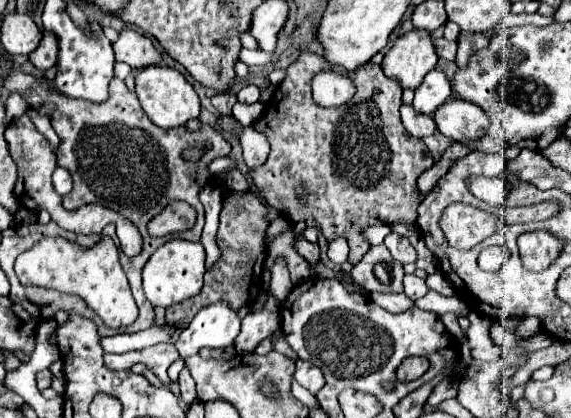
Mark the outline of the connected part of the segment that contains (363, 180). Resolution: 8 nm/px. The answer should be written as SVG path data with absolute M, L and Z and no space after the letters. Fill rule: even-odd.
M301 53L299 59L285 69L283 83L267 101L263 117L255 123L255 129L267 135L271 143L271 153L267 161L257 167L251 179L255 181L257 189L263 189L267 203L273 203L273 207L279 209L285 217L293 219L293 223L315 219L327 241L345 237L353 257L349 257L349 261L351 265L355 265L369 249L369 243L363 237L363 231L367 227L415 223L417 207L421 203L421 197L417 193L417 177L435 161L427 151L427 145L421 139L413 139L405 131L399 115L401 87L397 85L397 81L385 77L379 65L365 63L349 73L357 87L357 93L349 103L333 109L319 107L311 97L311 79L319 69L329 67L331 63L327 63L325 57L315 53ZM301 183L309 189L307 197L303 197L301 193Z

